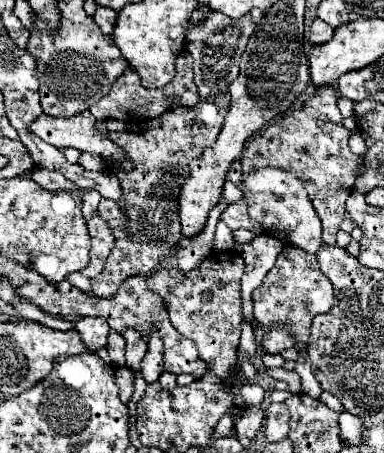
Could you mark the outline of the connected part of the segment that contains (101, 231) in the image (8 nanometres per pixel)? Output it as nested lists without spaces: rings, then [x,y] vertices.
[[[93,215],[89,221],[87,221],[87,227],[89,227],[89,235],[91,235],[91,263],[89,267],[83,271],[85,277],[97,277],[99,273],[103,273],[105,269],[105,259],[109,255],[109,251],[113,249],[113,233],[109,231],[107,223],[99,217],[99,215]]]

